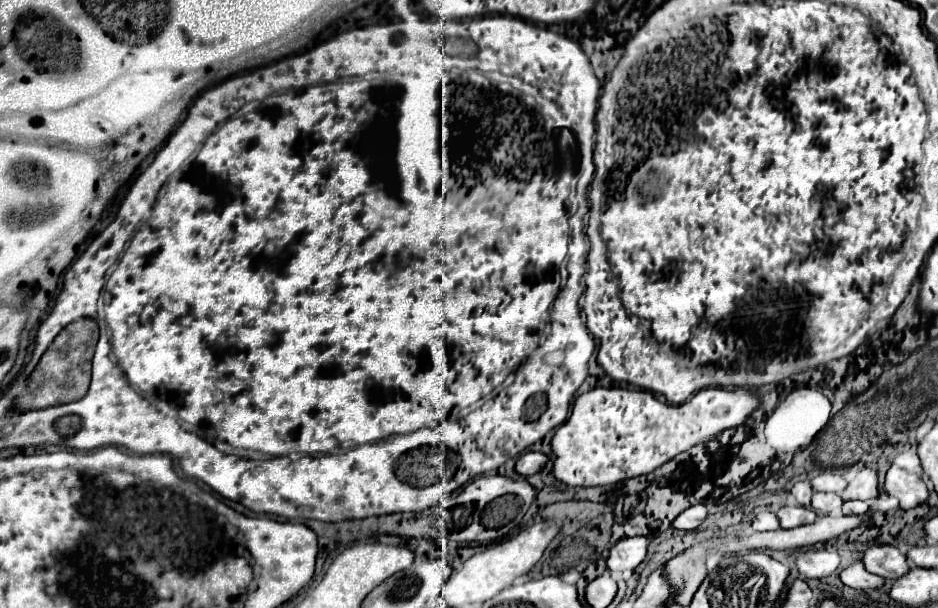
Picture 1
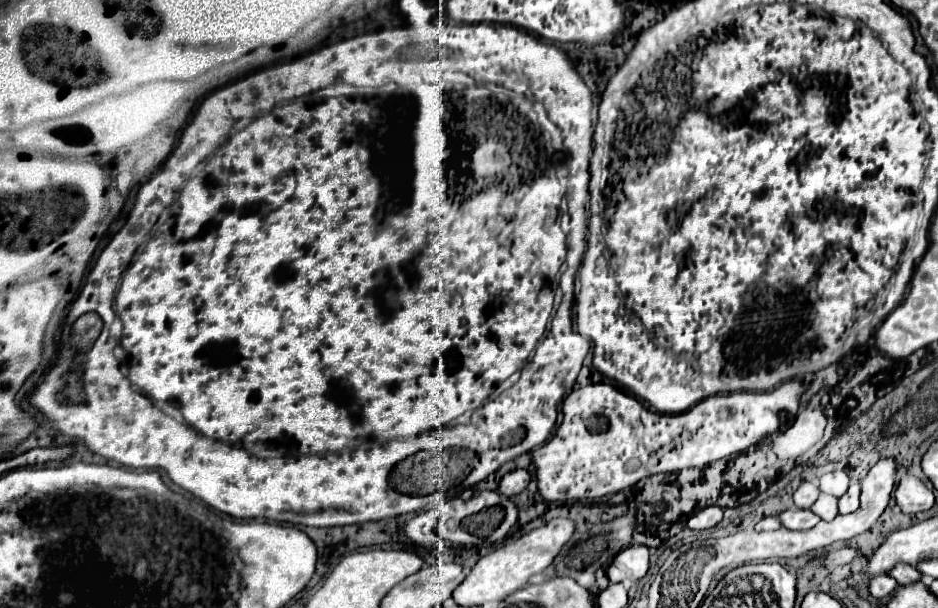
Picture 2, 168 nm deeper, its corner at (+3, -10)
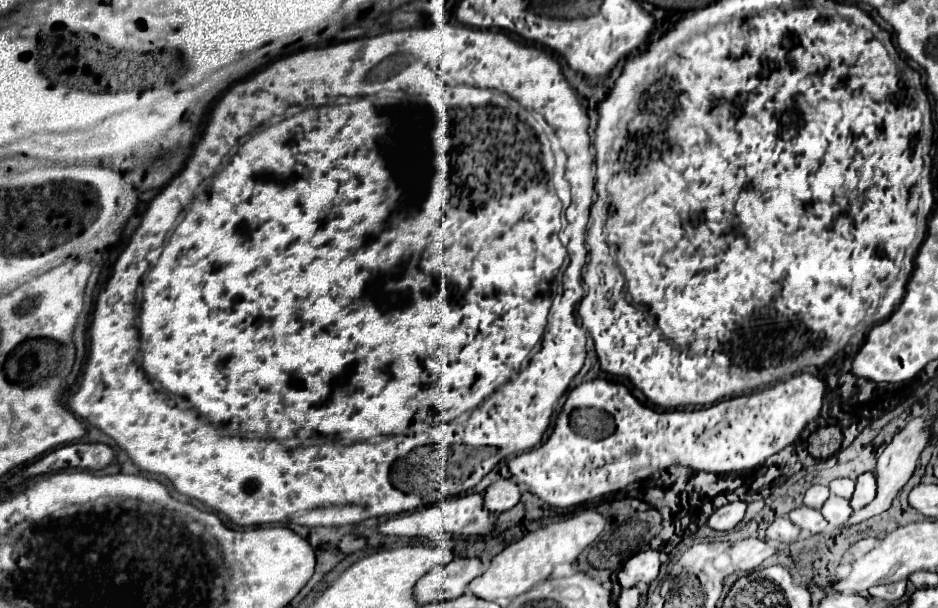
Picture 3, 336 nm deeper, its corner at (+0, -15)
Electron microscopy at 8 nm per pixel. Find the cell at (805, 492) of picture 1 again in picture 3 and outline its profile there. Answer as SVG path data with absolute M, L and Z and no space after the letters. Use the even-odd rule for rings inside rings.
M818 484L818 486L808 488L808 492L806 492L806 496L804 496L804 504L808 504L808 506L812 506L812 508L820 510L820 508L822 508L822 504L828 500L828 496L830 496L828 486Z

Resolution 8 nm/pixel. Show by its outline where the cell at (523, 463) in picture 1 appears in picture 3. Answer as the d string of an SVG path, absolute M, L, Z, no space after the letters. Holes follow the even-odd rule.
M498 480L486 488L484 508L494 514L502 514L514 508L520 500L520 488L512 480Z

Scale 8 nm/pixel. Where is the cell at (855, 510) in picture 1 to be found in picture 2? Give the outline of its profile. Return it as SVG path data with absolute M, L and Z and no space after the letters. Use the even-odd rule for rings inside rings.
M851 485L847 489L847 493L839 499L839 513L845 515L845 513L851 513L851 511L857 511L859 509L859 485Z

